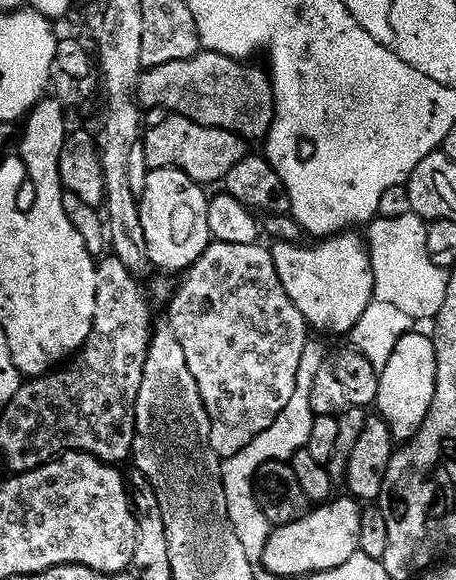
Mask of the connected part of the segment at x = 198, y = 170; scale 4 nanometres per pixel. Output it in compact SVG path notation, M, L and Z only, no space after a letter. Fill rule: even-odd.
M171 114L159 127L145 132L145 166L150 169L173 169L183 171L192 181L203 185L221 184L226 175L240 165L248 156L247 140L241 135L233 135L224 129L205 127L182 115Z

